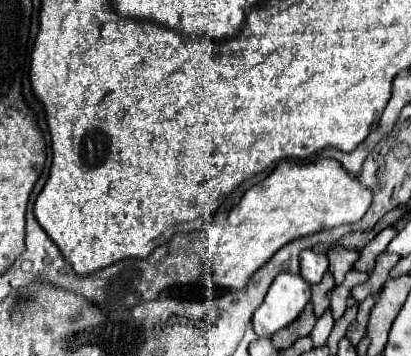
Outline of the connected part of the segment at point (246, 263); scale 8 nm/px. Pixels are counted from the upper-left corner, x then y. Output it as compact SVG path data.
M322 158L314 162L280 162L270 176L252 186L230 210L216 260L210 264L208 271L204 270L204 279L227 290L240 290L284 244L326 228L358 222L366 214L370 202L372 192L354 176L346 174L336 160Z

